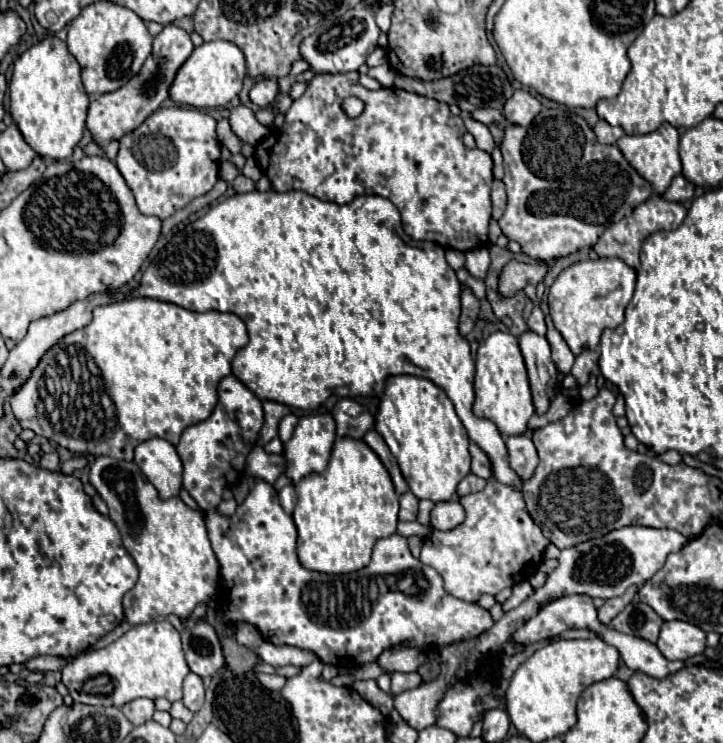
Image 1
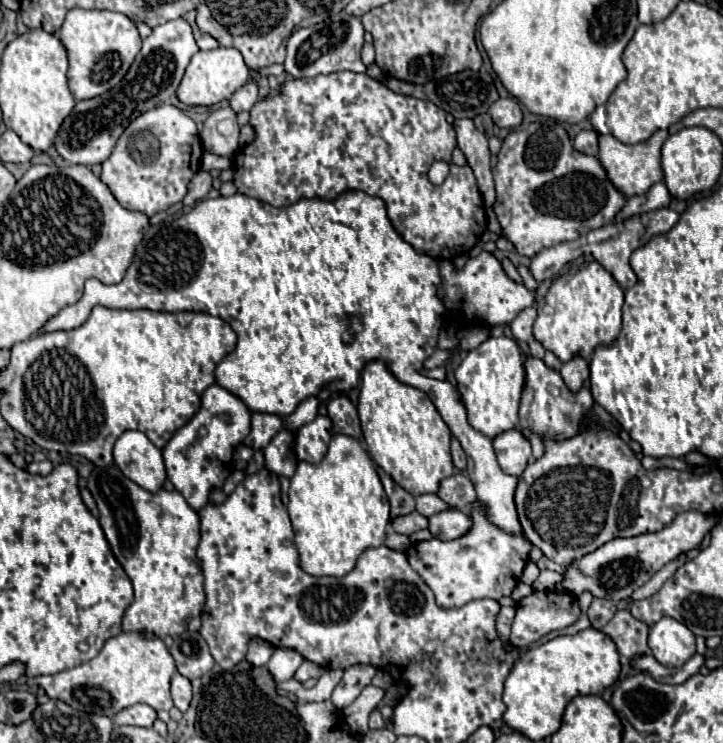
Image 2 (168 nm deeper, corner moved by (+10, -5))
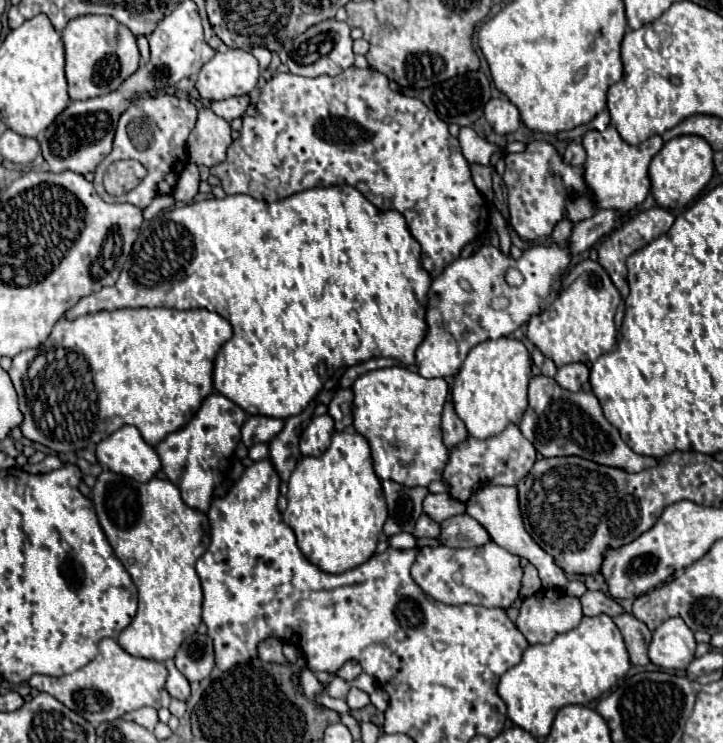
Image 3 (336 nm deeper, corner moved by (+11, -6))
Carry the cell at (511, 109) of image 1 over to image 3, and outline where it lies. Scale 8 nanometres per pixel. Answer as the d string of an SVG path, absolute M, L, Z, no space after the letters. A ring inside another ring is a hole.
M489 99L489 103L485 105L485 119L499 135L513 133L521 125L517 107L507 99Z

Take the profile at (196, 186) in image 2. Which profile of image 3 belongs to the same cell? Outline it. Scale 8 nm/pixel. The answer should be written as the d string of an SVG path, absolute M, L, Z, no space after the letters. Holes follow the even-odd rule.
M187 163L185 171L177 179L177 187L173 189L173 199L179 203L189 203L199 189L199 171L195 163Z

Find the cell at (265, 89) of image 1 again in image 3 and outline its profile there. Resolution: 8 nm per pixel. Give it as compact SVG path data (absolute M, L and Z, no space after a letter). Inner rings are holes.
M247 95L229 97L229 99L223 99L223 101L211 101L211 109L219 117L223 117L225 121L233 121L235 117L241 117L247 107L249 107L249 97Z

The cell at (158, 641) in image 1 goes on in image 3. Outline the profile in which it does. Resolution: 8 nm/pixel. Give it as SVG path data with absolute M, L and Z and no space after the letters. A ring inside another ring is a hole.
M103 639L99 643L99 655L93 661L89 661L85 667L81 667L79 671L65 677L33 675L29 679L29 685L53 695L65 707L89 719L89 723L99 725L103 721L113 721L117 717L123 717L125 713L145 705L155 709L169 707L171 697L165 691L165 679L167 679L167 669L163 663L133 657L127 651L123 651L115 639Z

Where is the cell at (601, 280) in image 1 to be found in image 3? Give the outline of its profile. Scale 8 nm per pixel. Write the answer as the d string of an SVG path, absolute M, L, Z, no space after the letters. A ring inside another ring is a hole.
M587 259L577 263L575 281L559 291L557 299L553 301L551 309L535 315L527 323L527 339L557 367L567 363L593 363L599 355L611 351L617 343L617 329L615 329L615 313L621 303L621 293L613 285L607 271Z

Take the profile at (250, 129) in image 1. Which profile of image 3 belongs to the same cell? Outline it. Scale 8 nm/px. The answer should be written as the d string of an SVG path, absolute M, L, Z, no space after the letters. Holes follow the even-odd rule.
M201 107L197 123L195 123L195 127L193 127L193 131L191 131L189 139L187 139L189 161L195 163L195 165L207 165L207 167L217 165L217 163L221 163L225 159L225 151L231 145L231 141L233 139L231 139L231 127L229 127L229 123L225 119L217 117L211 109Z

